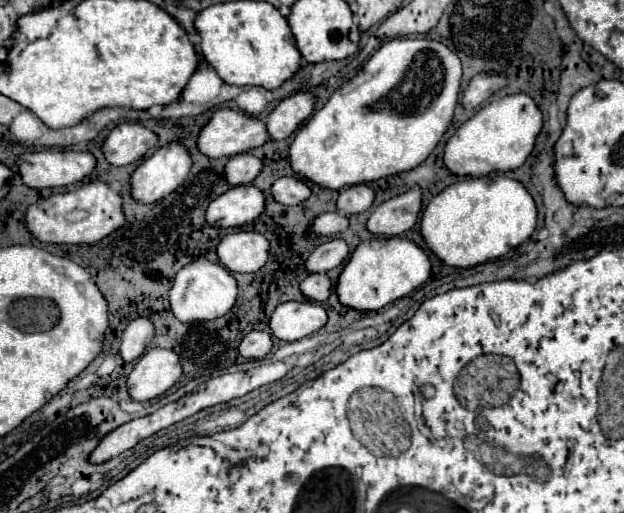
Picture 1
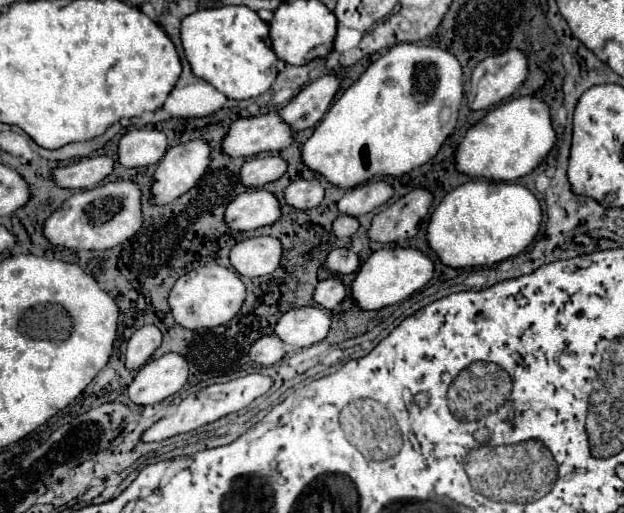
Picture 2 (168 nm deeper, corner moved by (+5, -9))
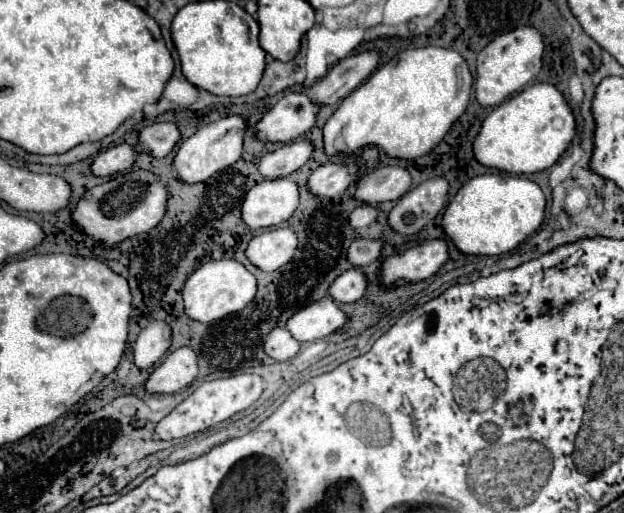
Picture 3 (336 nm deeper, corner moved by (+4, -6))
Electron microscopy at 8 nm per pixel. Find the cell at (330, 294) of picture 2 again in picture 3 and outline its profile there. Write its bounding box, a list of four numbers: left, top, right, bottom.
[330,268,368,302]

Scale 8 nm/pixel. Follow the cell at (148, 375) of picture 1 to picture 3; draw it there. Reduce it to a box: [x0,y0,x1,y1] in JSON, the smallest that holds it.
[146,346,198,394]

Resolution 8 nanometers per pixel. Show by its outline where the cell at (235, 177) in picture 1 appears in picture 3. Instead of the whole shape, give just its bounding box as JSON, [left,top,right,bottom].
[260,140,314,178]

